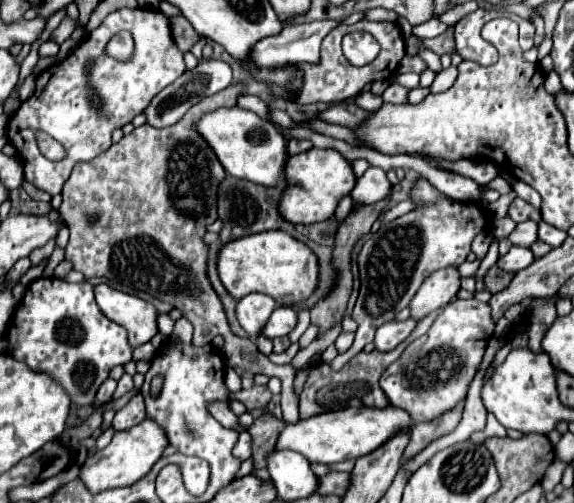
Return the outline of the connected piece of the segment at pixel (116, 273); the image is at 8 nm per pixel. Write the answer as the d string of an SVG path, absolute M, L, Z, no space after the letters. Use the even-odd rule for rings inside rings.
M243 83L229 85L193 105L179 123L165 129L147 123L135 127L93 161L75 165L63 185L63 203L59 207L71 231L65 261L69 261L75 271L81 271L85 279L107 277L109 281L145 291L183 311L185 319L193 323L195 345L211 343L211 337L221 335L225 339L227 365L283 381L283 417L287 423L295 423L299 419L299 399L293 393L293 377L297 371L291 365L271 363L267 355L257 351L251 339L237 337L231 331L223 303L207 277L209 245L203 237L207 225L217 219L217 189L221 181L225 181L225 169L193 125L213 109L237 105L241 93ZM87 213L95 213L99 219L89 223L85 219Z

